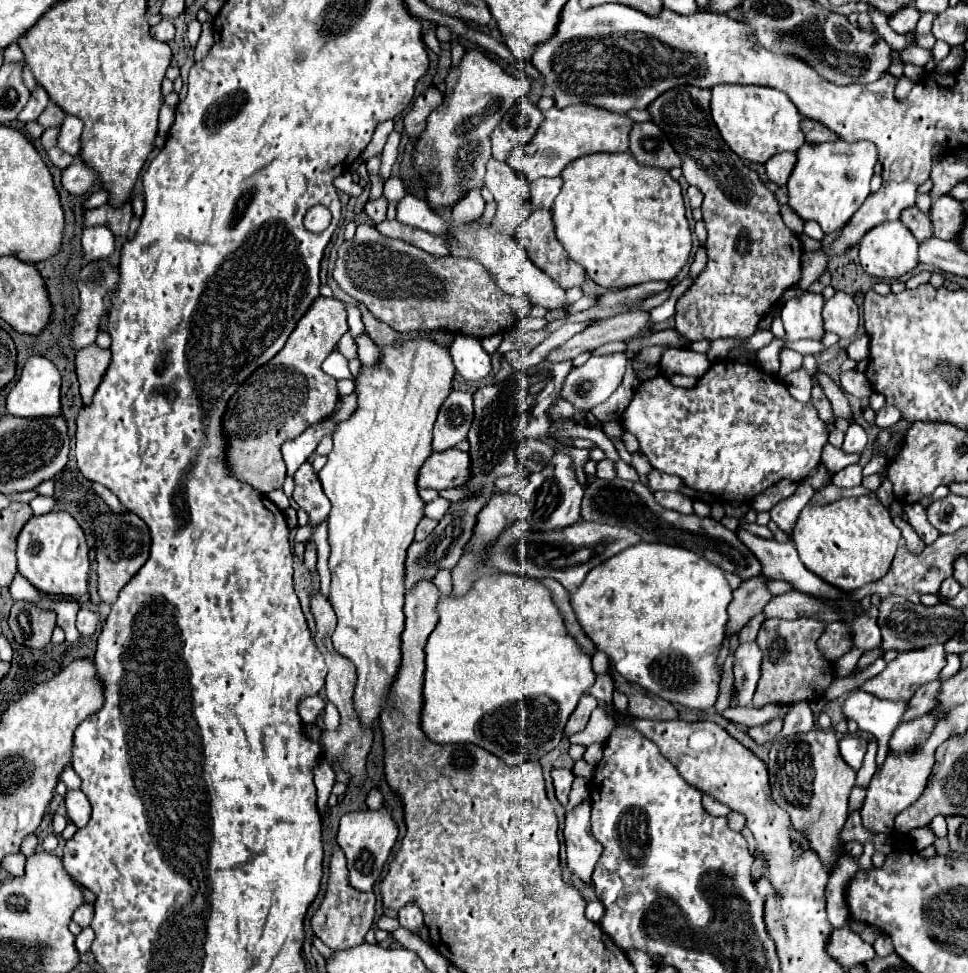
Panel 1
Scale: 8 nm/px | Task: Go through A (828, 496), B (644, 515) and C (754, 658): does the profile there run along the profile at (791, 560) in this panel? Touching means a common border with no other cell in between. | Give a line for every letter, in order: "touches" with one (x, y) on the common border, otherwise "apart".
A: apart
B: touches (749, 550)
C: apart

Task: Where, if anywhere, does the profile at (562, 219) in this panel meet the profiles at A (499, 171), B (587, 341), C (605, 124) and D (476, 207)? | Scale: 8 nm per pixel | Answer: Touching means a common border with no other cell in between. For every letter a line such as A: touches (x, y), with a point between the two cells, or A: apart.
A: apart
B: apart
C: touches (591, 153)
D: apart

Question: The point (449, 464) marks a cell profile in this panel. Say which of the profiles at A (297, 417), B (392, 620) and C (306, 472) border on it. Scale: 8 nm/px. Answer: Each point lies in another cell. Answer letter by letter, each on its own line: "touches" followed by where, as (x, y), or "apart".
A: apart
B: touches (420, 468)
C: apart

